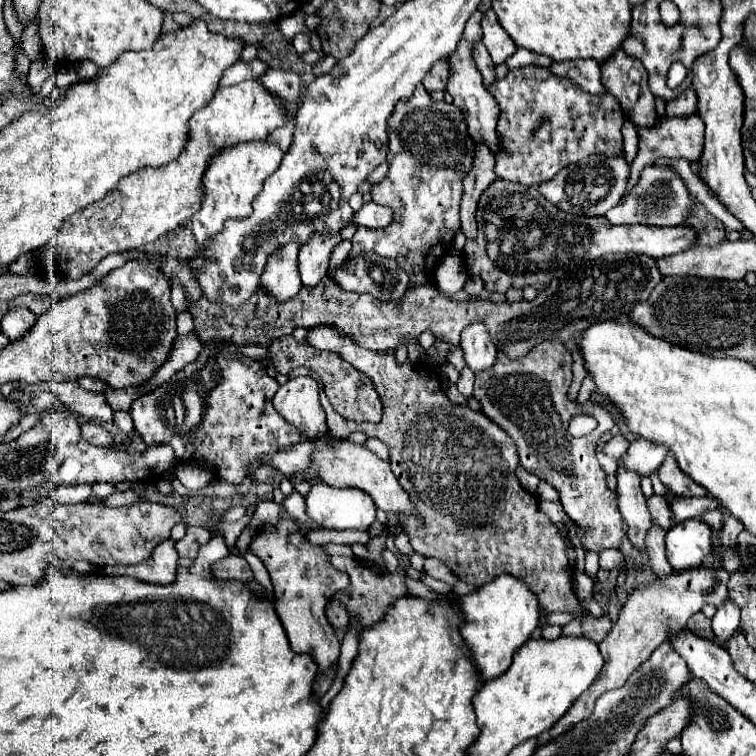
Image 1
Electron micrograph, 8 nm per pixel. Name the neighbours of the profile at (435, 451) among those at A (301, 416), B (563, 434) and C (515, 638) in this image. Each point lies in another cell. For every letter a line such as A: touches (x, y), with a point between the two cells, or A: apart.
A: touches (323, 411)
B: touches (504, 432)
C: touches (518, 580)

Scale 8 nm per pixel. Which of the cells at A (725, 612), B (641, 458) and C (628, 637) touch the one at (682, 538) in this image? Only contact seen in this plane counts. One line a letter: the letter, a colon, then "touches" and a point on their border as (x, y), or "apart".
A: apart
B: apart
C: touches (690, 568)

